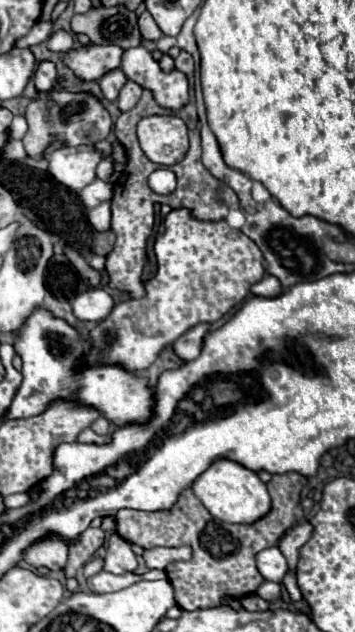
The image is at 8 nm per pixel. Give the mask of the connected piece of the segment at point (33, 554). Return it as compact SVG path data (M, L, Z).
M56 537L38 541L26 551L26 563L32 567L48 567L50 571L62 571L66 567L66 557L68 545Z

